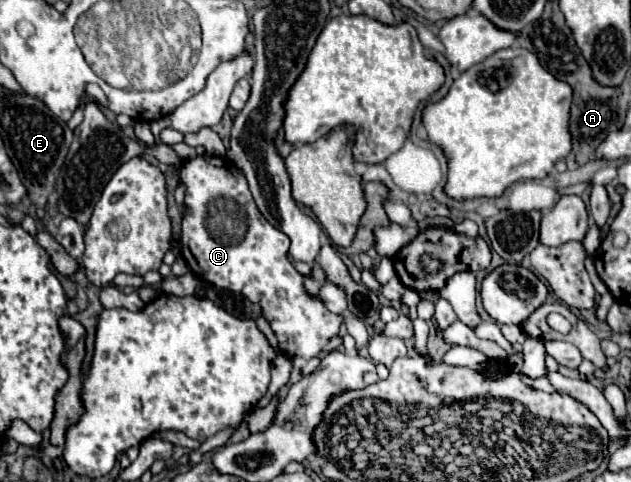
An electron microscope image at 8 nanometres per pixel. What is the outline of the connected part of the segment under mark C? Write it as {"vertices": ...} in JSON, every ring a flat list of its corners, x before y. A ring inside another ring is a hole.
{"vertices":[[195,156,193,160,183,162,181,166,181,184,185,184,185,214,183,214,183,230,181,230,181,244,183,244,183,258,187,260,191,272,211,282,221,290,231,290,243,294,247,300,261,304,263,316,271,324,273,332,279,338,279,352,285,356,301,356,305,360,317,356,323,346,339,332,343,318,339,314,331,314,319,298,313,298,303,288,303,276,295,270,295,266,287,260,289,252,289,238,273,228,263,214,257,210,251,190,247,186,247,178,241,170,227,158,221,156]]}

